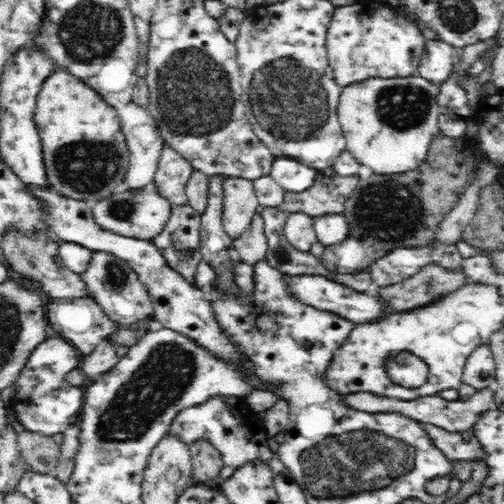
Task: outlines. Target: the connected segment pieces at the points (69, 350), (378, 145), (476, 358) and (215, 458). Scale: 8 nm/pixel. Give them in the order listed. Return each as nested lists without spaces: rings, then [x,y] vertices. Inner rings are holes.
[[[50,333],[30,354],[18,378],[12,382],[14,394],[8,408],[26,431],[48,436],[63,433],[72,420],[81,412],[84,403],[84,389],[67,381],[67,374],[80,368],[83,356],[80,351],[62,336]]]
[[[419,74],[404,78],[372,76],[342,87],[337,106],[337,119],[346,139],[346,151],[352,153],[360,164],[369,166],[374,173],[398,174],[416,169],[427,157],[430,143],[440,131],[437,123],[439,92],[440,85],[422,78]]]
[[[482,345],[468,358],[463,370],[463,383],[479,391],[483,388],[494,389],[496,382],[493,355],[488,346]]]
[[[205,438],[189,444],[192,463],[192,478],[197,484],[217,485],[219,472],[225,465],[220,451]]]

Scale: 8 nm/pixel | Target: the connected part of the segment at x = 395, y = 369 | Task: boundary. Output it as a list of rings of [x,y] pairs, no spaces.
[[[402,353],[387,364],[387,375],[396,384],[415,389],[428,378],[428,365],[414,354]]]

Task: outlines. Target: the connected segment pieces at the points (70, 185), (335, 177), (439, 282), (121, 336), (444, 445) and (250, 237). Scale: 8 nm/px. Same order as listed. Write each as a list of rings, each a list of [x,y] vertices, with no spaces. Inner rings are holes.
[[[58,68],[40,86],[33,119],[40,135],[46,181],[52,190],[91,204],[113,196],[129,167],[128,146],[116,110],[96,90],[66,69]]]
[[[328,166],[318,171],[308,190],[299,193],[286,191],[281,208],[289,214],[304,212],[312,218],[343,214],[358,180],[359,175],[340,175],[333,166]]]
[[[435,262],[422,267],[411,278],[379,289],[376,295],[382,297],[393,310],[409,311],[433,304],[470,284],[470,277],[460,267],[448,269]]]
[[[107,251],[93,252],[88,269],[81,275],[88,287],[88,297],[92,297],[107,312],[107,315],[119,324],[121,328],[117,333],[112,333],[109,340],[114,346],[126,346],[128,348],[137,344],[138,338],[144,332],[150,330],[140,322],[153,314],[153,304],[147,289],[140,281],[136,272],[126,260],[116,257]]]
[[[422,424],[435,445],[446,455],[450,462],[484,460],[487,464],[487,452],[473,431],[448,432],[432,424]]]
[[[259,210],[250,227],[233,242],[232,251],[236,259],[252,265],[267,256],[268,238],[264,231],[264,218]]]

